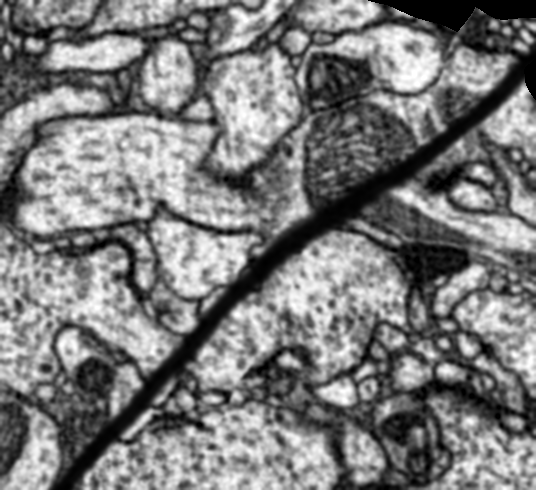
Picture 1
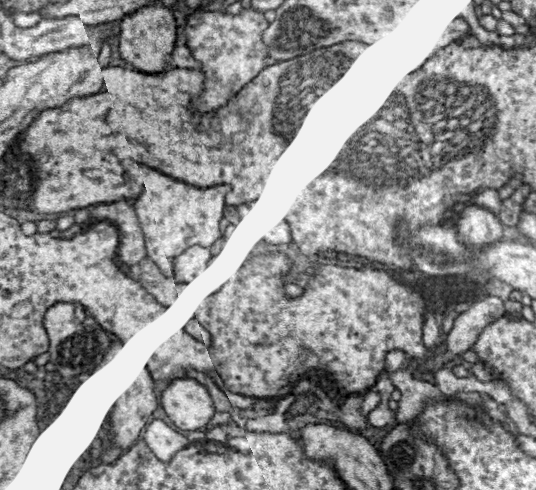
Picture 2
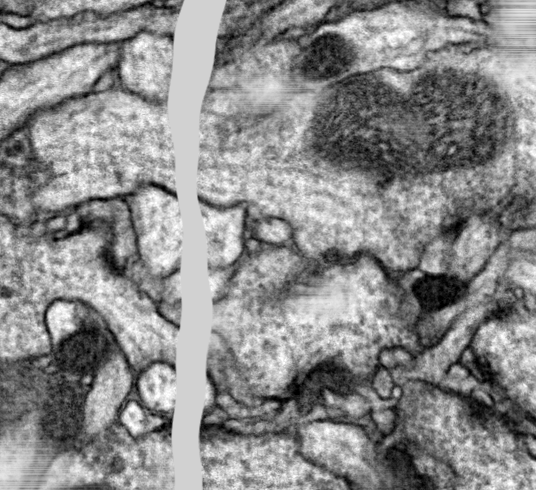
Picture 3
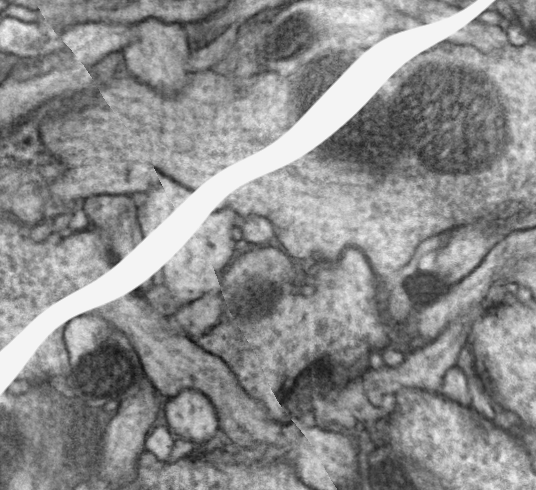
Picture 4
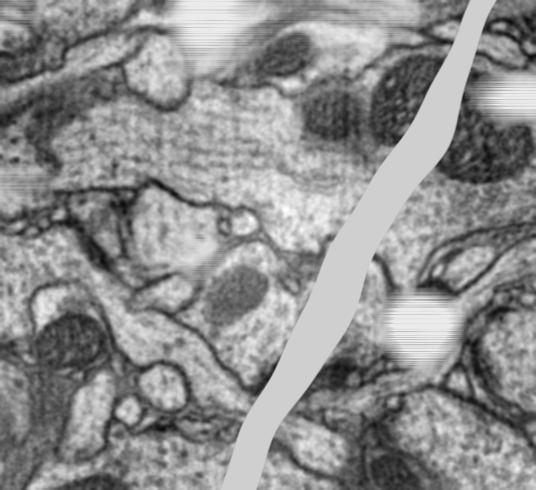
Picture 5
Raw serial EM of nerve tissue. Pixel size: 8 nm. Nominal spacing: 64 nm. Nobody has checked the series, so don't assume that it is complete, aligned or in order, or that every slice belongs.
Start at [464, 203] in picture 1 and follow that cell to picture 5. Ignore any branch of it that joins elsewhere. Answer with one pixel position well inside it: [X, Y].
[463, 269]

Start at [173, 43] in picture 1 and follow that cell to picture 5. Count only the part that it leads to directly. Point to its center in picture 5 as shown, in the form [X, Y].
[161, 73]

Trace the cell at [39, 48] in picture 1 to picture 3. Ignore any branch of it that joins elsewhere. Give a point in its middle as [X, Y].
[12, 20]

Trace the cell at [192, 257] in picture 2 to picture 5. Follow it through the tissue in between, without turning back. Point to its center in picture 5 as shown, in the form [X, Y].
[171, 295]

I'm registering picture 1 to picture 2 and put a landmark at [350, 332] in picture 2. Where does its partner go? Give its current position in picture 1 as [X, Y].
[332, 302]

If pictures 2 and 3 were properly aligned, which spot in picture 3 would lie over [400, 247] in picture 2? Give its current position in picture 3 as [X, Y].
[399, 246]

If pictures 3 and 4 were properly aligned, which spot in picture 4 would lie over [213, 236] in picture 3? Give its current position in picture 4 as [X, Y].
[205, 238]

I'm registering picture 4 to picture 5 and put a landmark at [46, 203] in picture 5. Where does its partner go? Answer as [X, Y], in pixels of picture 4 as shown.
[64, 208]

